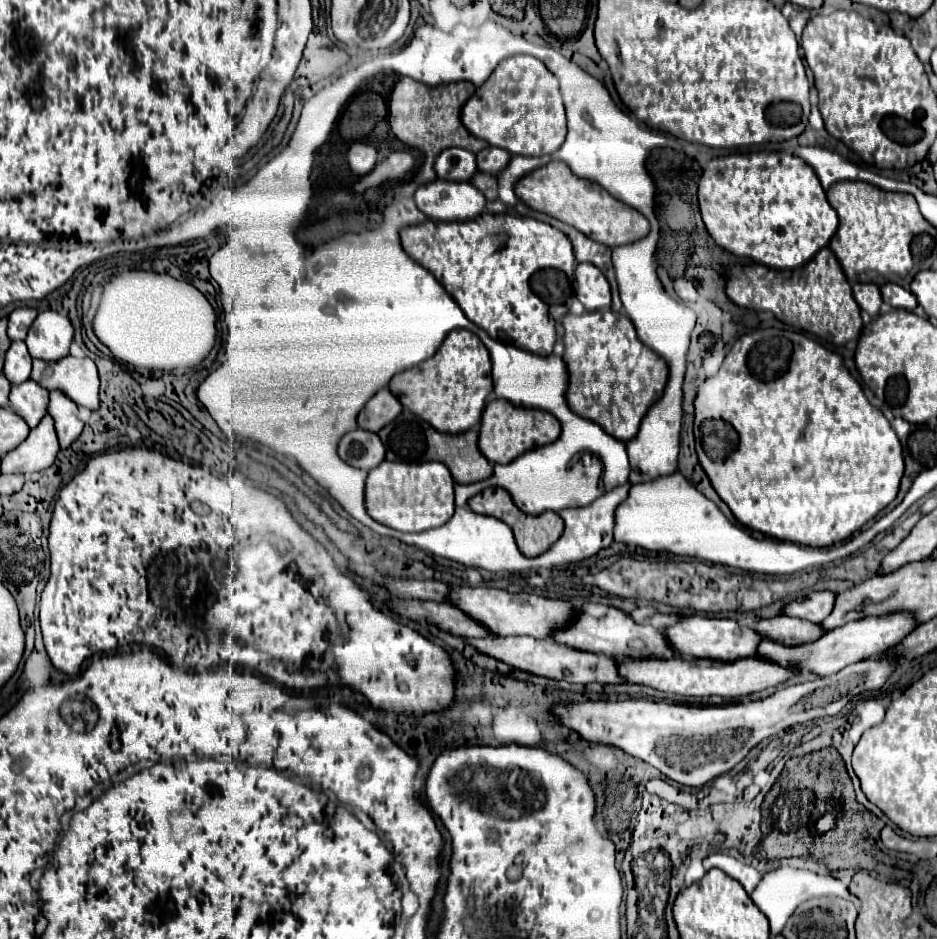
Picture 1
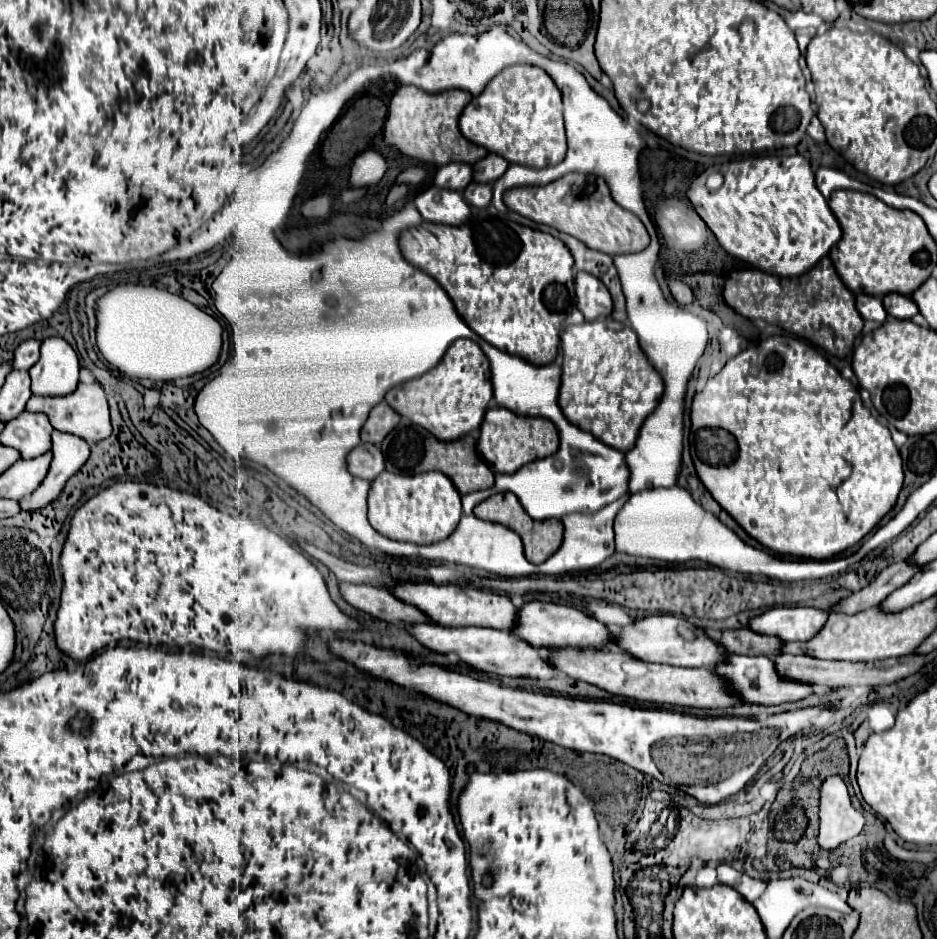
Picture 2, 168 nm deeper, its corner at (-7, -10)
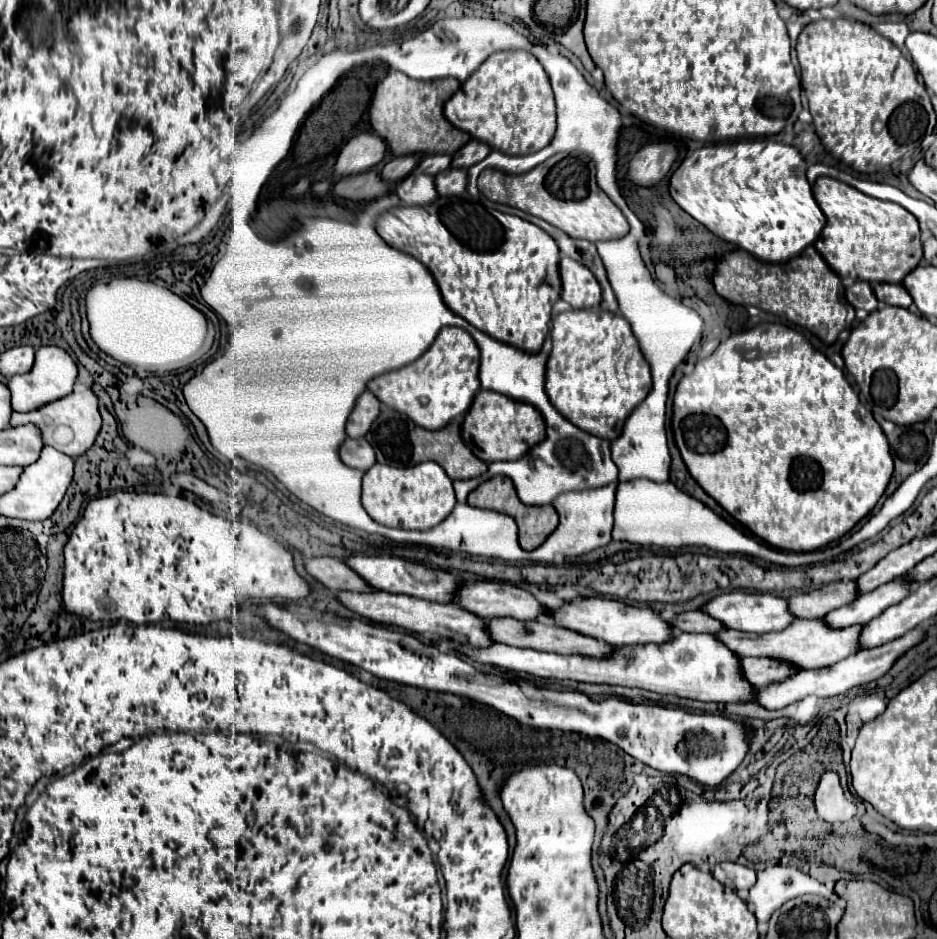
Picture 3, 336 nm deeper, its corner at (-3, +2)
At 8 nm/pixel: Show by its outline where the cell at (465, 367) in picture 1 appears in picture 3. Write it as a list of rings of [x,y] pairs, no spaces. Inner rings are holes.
[[[444,327],[434,343],[428,347],[428,351],[424,355],[420,355],[414,363],[396,369],[396,371],[388,371],[384,375],[378,375],[374,379],[370,379],[368,383],[368,391],[376,395],[376,399],[392,409],[396,409],[398,413],[404,413],[408,419],[412,419],[414,423],[418,423],[420,427],[426,429],[442,429],[444,425],[448,425],[456,415],[464,415],[470,405],[474,395],[480,389],[480,379],[478,379],[478,367],[480,367],[480,351],[474,343],[474,339],[460,327]]]

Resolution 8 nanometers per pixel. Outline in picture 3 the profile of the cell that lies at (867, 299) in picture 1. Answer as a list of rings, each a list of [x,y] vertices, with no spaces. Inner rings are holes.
[[[856,281],[854,285],[846,287],[846,301],[852,303],[854,309],[864,309],[864,311],[874,311],[878,307],[878,299],[866,281]]]

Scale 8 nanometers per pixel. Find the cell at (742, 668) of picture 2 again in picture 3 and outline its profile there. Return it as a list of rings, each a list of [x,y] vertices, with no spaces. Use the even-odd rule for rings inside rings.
[[[674,633],[670,643],[646,643],[646,647],[618,647],[614,655],[606,659],[590,659],[584,655],[558,655],[558,653],[542,653],[534,649],[520,649],[510,645],[494,645],[494,647],[462,647],[458,651],[466,657],[494,665],[510,671],[522,671],[542,679],[570,679],[582,683],[606,683],[606,685],[622,685],[622,687],[640,687],[646,691],[662,693],[662,695],[678,695],[686,699],[698,701],[718,701],[718,703],[740,703],[750,701],[754,695],[754,687],[746,683],[740,671],[740,659],[724,647],[714,635],[698,635],[698,633]]]

